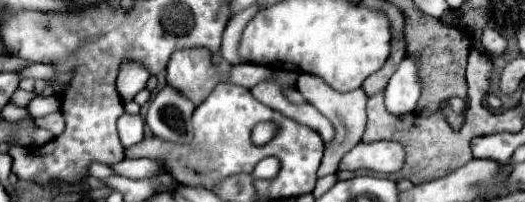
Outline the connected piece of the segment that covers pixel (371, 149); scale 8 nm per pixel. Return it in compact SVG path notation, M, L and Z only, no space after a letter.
M360 142L358 146L354 146L354 150L350 150L342 162L340 162L340 170L374 170L374 172L398 172L404 166L404 158L406 152L402 148L400 142L370 142L364 144Z

